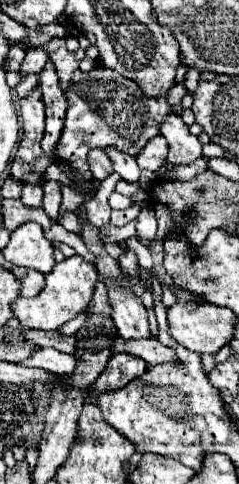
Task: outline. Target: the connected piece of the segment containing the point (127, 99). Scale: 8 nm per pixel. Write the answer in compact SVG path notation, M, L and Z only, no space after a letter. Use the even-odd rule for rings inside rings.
M94 67L92 71L74 71L70 89L66 89L66 121L62 127L62 137L54 149L54 157L62 161L62 165L70 165L72 179L76 183L92 181L92 173L88 167L88 151L90 149L108 149L116 147L122 153L130 153L136 157L142 153L146 143L158 135L158 125L164 121L172 107L166 97L146 97L140 85L126 77L118 77L112 69Z

